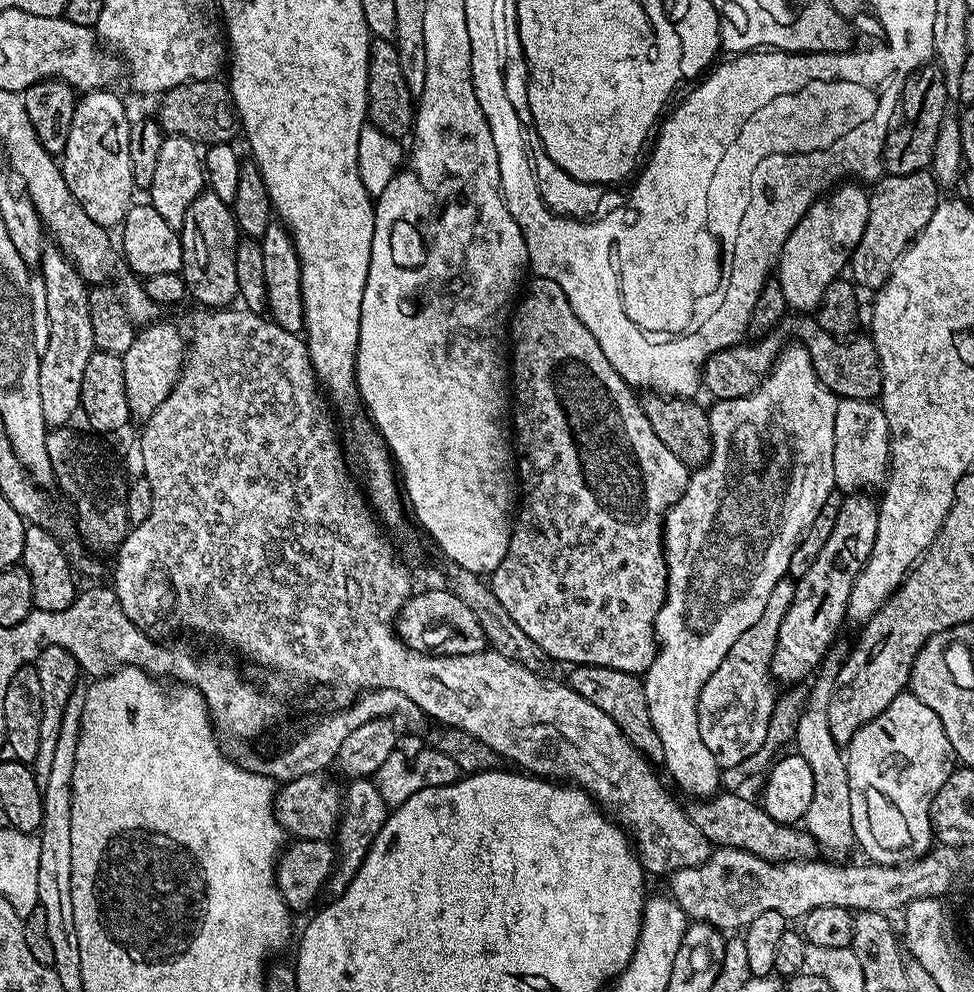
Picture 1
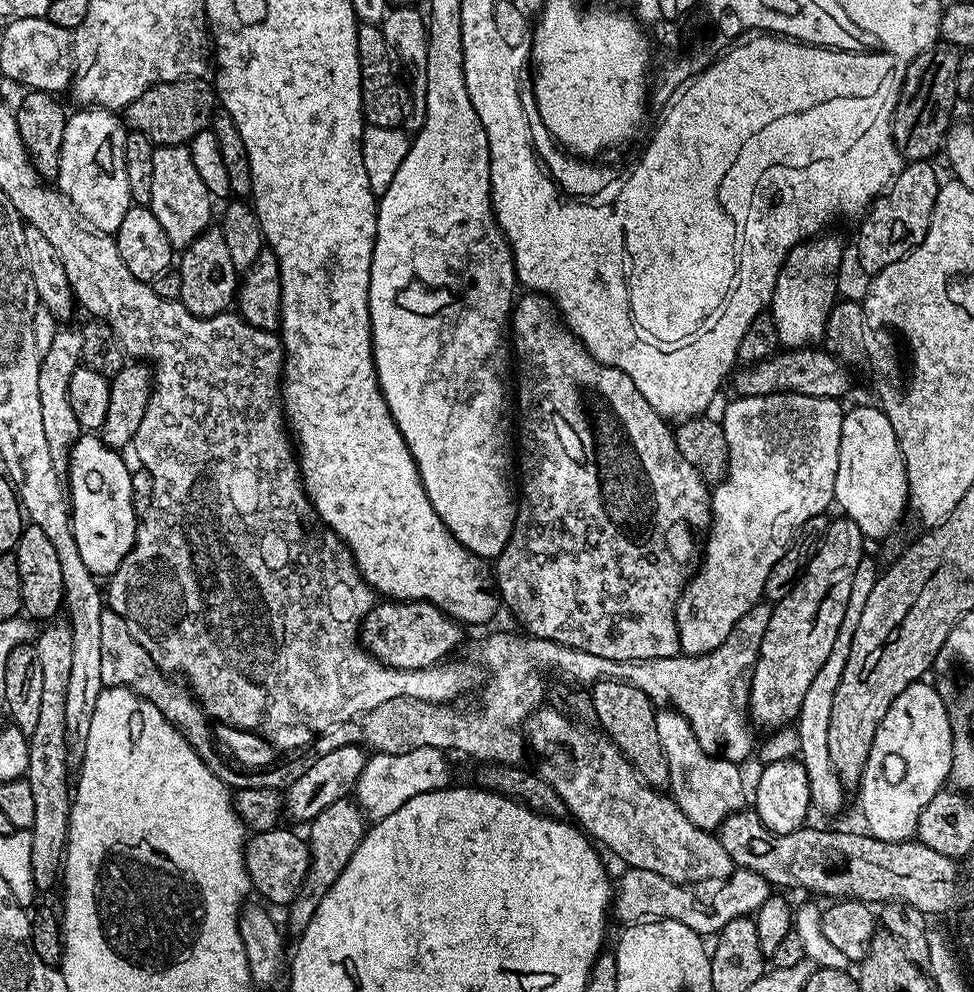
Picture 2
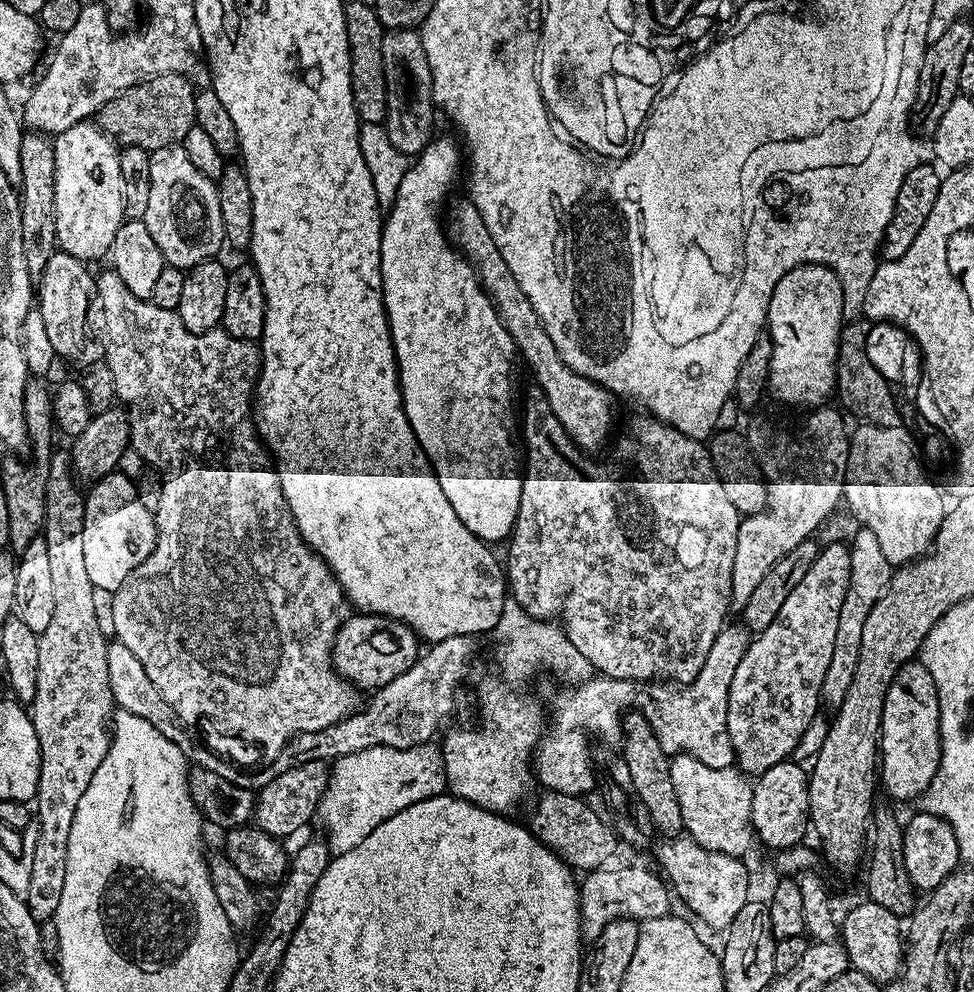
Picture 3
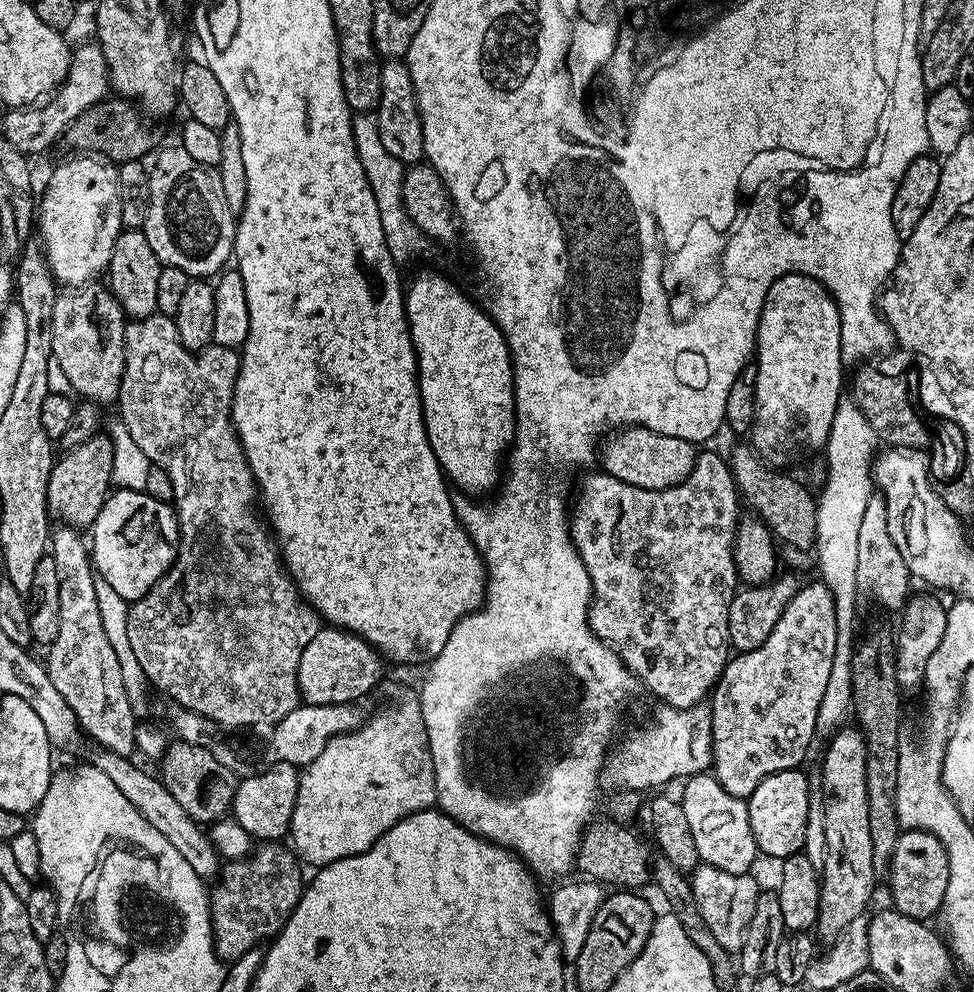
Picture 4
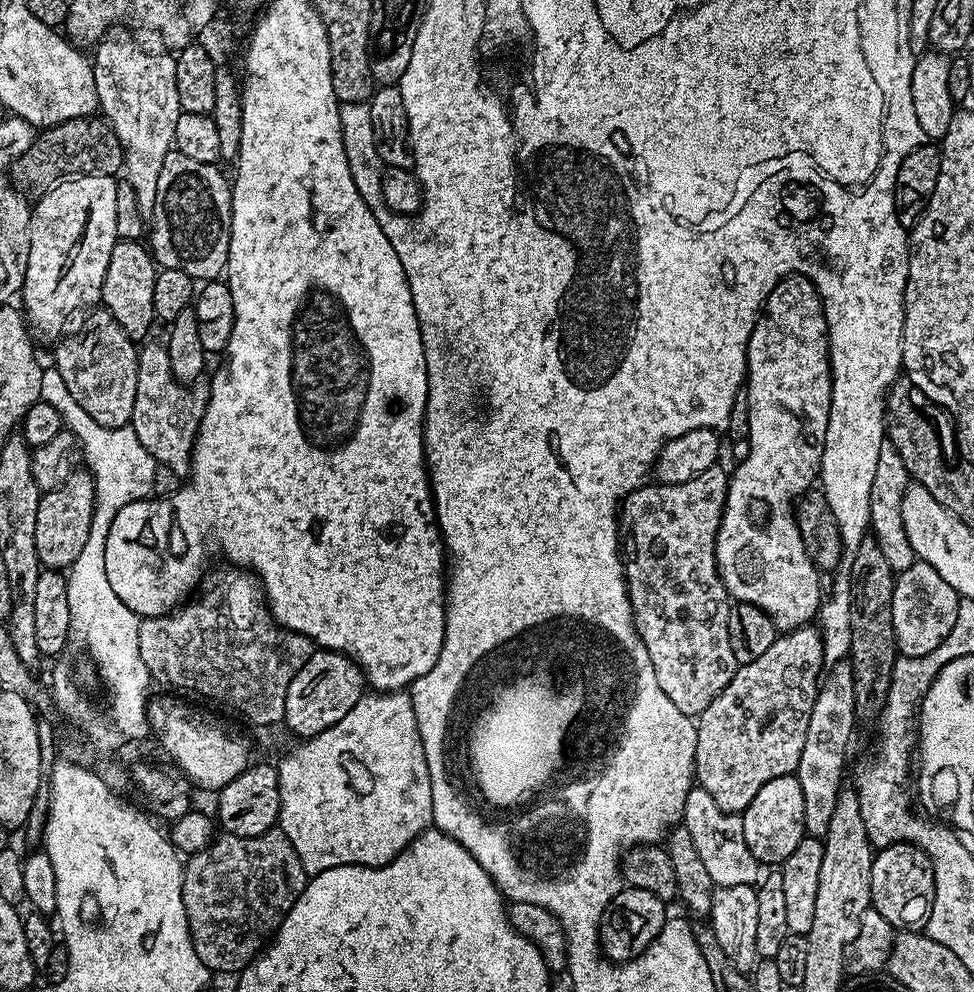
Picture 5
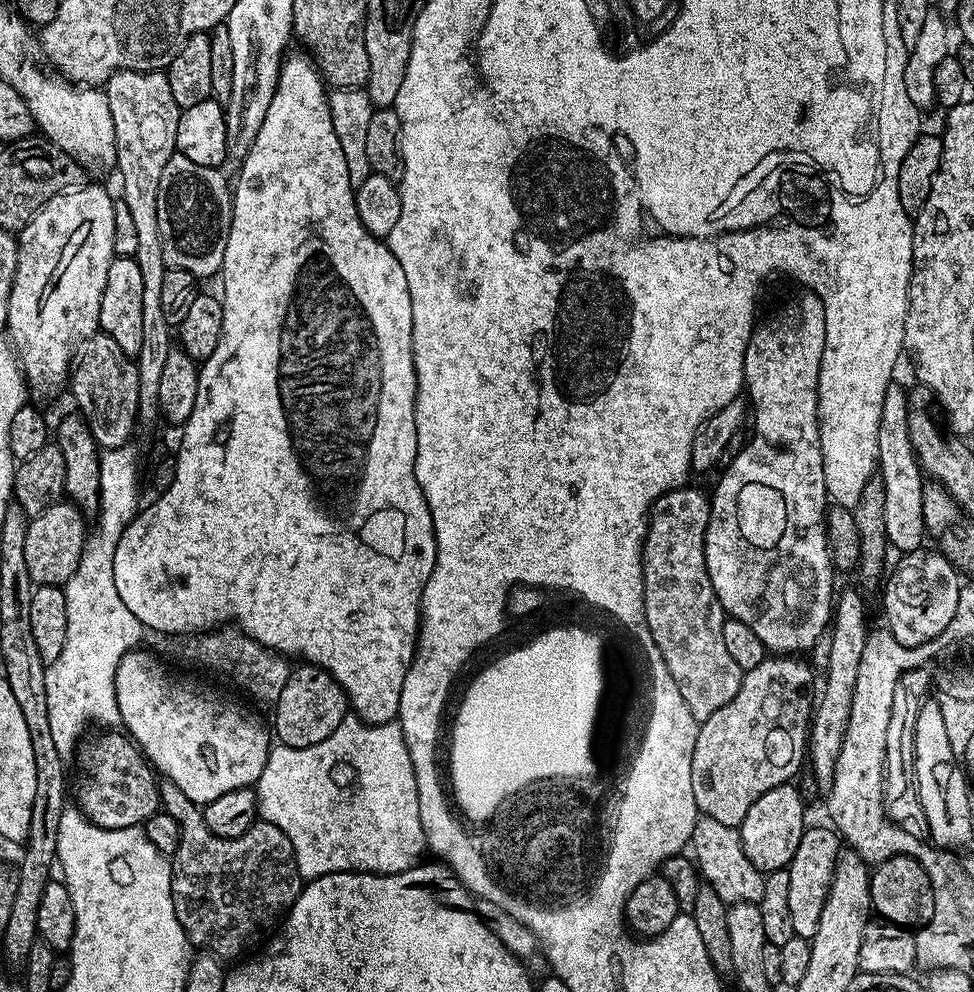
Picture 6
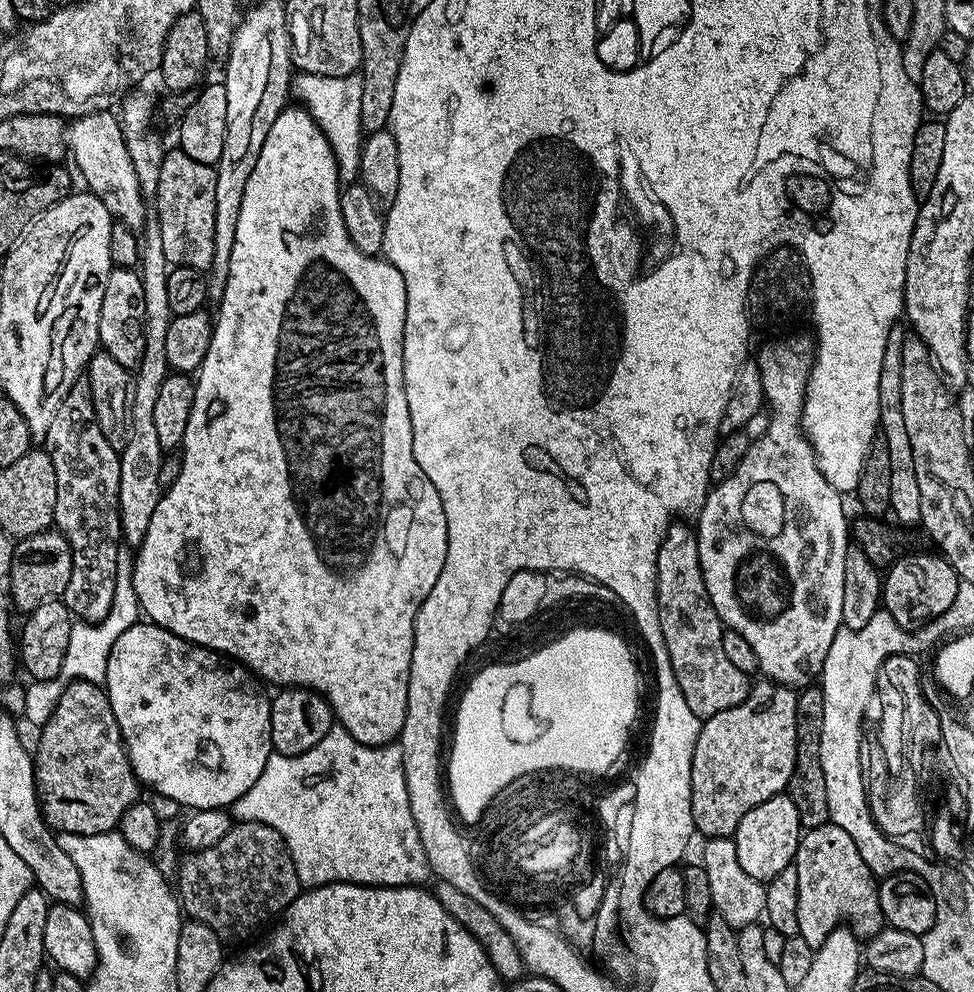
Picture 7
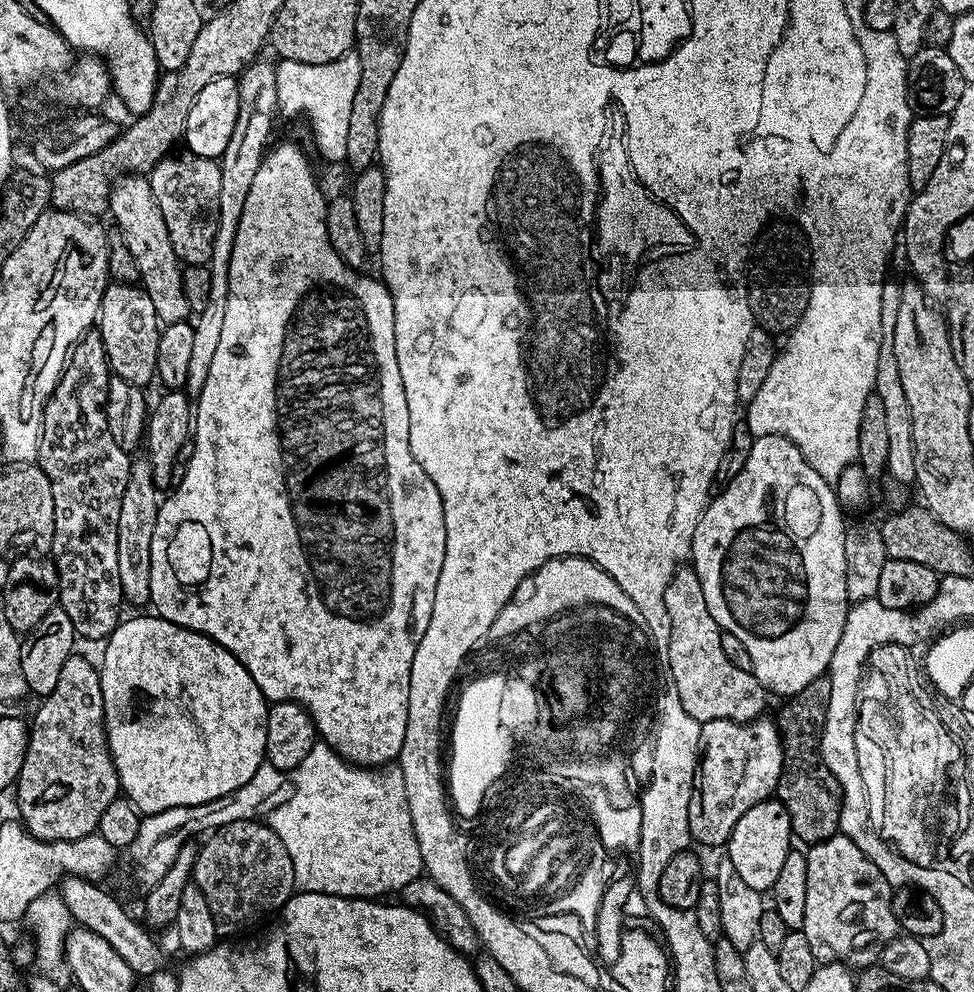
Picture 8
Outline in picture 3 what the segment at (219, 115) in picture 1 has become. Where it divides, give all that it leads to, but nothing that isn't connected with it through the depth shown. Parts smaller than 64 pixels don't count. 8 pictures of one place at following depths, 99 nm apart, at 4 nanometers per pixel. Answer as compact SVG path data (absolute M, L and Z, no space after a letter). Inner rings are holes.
M171 72L161 76L149 76L146 80L140 80L134 86L122 90L106 106L102 106L95 114L94 123L97 128L115 140L120 148L138 146L148 153L154 150L168 148L171 144L180 144L190 134L190 130L196 127L196 115L194 114L194 102L196 101L197 89L192 88L188 81L189 77L183 72Z

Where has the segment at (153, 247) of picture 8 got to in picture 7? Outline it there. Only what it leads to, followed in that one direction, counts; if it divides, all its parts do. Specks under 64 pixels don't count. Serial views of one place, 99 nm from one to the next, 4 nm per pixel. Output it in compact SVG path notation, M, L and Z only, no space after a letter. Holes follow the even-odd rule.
M115 111L92 112L71 121L67 129L67 147L70 156L76 159L75 171L85 180L87 191L98 197L106 210L119 223L134 230L143 229L146 213L146 199L139 188L138 175L127 150L121 121Z

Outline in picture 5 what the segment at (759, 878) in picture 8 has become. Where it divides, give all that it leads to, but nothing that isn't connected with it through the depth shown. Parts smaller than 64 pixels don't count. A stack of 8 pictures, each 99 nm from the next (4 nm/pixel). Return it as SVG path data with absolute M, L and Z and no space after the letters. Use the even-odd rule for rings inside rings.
M796 775L779 776L766 782L766 786L762 786L758 794L754 794L754 802L750 802L750 806L742 814L742 819L746 846L750 846L750 854L754 854L757 862L761 866L783 865L784 860L794 854L798 842L802 842L806 835L802 786Z

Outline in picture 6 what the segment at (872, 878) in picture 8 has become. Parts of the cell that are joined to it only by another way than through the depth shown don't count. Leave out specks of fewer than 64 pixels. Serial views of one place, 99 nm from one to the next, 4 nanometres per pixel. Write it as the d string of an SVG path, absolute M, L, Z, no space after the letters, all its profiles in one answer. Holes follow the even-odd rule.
M805 827L798 842L798 850L794 850L794 858L787 866L790 874L790 919L794 925L794 936L811 940L812 935L818 930L818 918L822 918L822 906L828 897L832 875L841 851L842 837L835 828Z

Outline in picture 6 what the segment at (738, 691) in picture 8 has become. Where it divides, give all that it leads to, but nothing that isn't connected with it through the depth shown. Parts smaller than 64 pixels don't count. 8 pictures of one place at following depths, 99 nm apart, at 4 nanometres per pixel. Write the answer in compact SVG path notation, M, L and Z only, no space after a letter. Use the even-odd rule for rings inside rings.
M693 486L671 488L652 503L648 517L648 533L644 535L644 621L666 662L666 670L674 683L678 685L678 694L686 698L686 706L690 706L690 714L698 722L710 718L714 710L722 710L734 694L742 686L745 669L730 658L726 650L726 642L722 642L722 626L726 619L724 607L718 602L718 594L714 594L714 586L710 582L710 574L706 570L706 554L704 539L708 519L712 517L712 502L709 493L699 492Z

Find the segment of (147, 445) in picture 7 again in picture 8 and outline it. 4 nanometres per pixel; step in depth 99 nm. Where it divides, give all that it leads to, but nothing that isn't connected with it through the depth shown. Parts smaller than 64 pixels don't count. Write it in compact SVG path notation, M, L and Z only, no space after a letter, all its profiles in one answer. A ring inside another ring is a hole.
M147 458L133 459L126 490L122 490L122 510L118 510L118 582L122 582L122 594L129 605L147 605L150 601L150 542L154 542L154 526L158 522L161 503L162 496L154 482L150 462Z

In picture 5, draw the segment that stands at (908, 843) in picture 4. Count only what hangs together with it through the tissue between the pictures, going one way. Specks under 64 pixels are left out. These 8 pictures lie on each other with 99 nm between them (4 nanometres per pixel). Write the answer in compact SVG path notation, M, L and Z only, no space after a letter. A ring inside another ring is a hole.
M891 844L873 855L870 870L871 907L896 930L920 930L927 925L932 907L936 883L935 866L929 852L913 844Z

